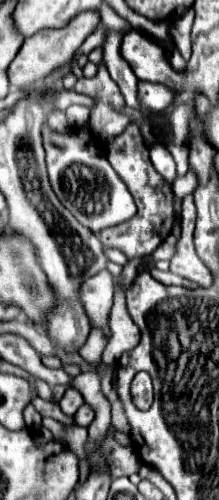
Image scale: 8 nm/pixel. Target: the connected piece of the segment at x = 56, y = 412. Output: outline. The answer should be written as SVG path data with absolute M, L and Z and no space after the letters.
M38 396L32 400L32 404L34 404L34 408L36 408L42 416L52 416L52 418L56 418L56 420L64 422L64 424L74 424L74 422L72 422L72 418L62 416L62 412L60 412L58 404L50 404L50 402L46 402L46 400L38 398Z

